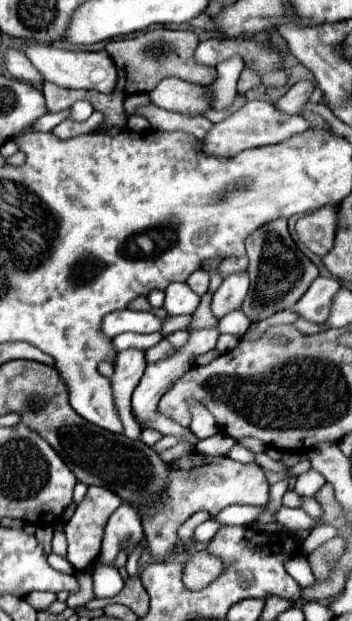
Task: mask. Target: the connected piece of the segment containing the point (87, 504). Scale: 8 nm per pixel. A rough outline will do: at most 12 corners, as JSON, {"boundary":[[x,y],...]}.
{"boundary":[[88,487],[66,523],[68,561],[90,567],[122,499]]}

